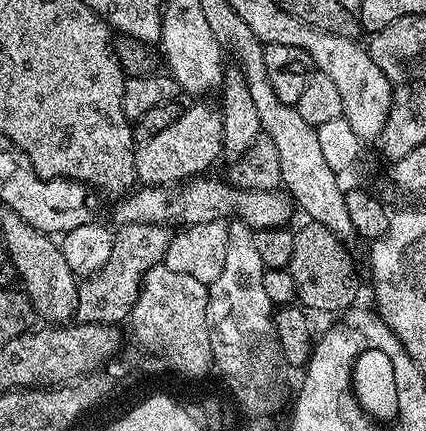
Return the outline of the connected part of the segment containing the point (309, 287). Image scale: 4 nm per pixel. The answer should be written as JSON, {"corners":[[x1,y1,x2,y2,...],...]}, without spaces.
{"corners":[[307,223,303,230,295,233,293,259,286,270,293,279,298,304,304,310,316,309,319,313,342,314,356,304,359,281,355,278,353,265,342,245,324,225]]}

